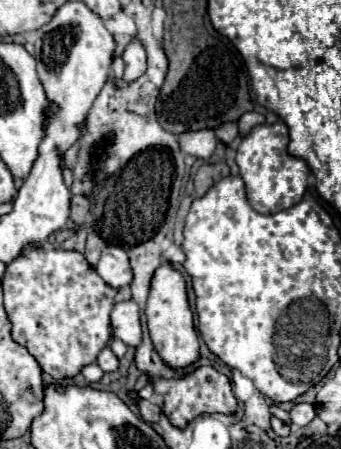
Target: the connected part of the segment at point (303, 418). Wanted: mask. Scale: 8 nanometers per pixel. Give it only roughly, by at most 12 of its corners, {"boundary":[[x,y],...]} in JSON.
{"boundary":[[296,404],[290,410],[294,426],[306,426],[316,410],[312,404]]}

